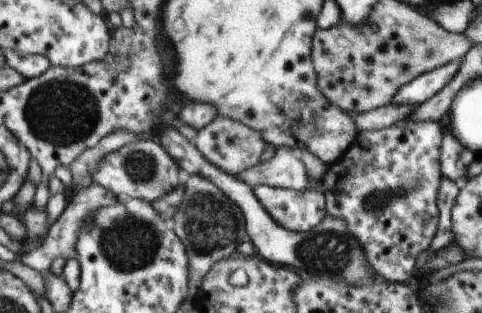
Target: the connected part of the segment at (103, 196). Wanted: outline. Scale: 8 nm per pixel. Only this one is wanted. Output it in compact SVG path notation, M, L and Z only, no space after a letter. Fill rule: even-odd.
M92 182L90 192L80 192L70 198L69 205L64 211L64 214L51 226L50 232L48 232L43 244L37 250L26 252L19 257L20 261L39 271L40 273L47 273L52 266L52 262L60 256L66 260L77 257L79 253L79 241L81 237L88 231L91 226L91 222L101 209L107 206L115 205L119 201L119 196L111 191L108 187L98 186L98 183Z

